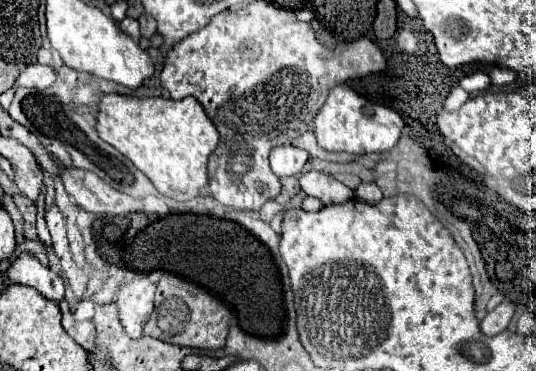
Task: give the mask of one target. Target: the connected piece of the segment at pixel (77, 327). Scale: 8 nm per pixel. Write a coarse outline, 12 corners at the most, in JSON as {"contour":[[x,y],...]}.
{"contour":[[65,298],[59,308],[63,312],[63,328],[85,350],[93,348],[95,326],[77,322],[69,312]]}

